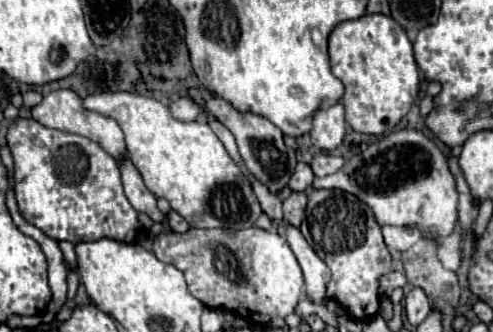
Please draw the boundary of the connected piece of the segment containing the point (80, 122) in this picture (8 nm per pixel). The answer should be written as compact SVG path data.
M58 89L58 91L50 91L42 103L38 103L36 107L32 107L32 117L42 123L44 127L50 129L60 129L60 131L70 131L70 133L78 133L84 135L92 141L96 141L98 145L102 145L104 151L108 151L114 159L120 159L126 155L126 145L124 145L124 133L118 127L118 123L110 117L104 117L100 113L88 111L82 107L82 99L78 99L78 93L70 91L70 89Z

